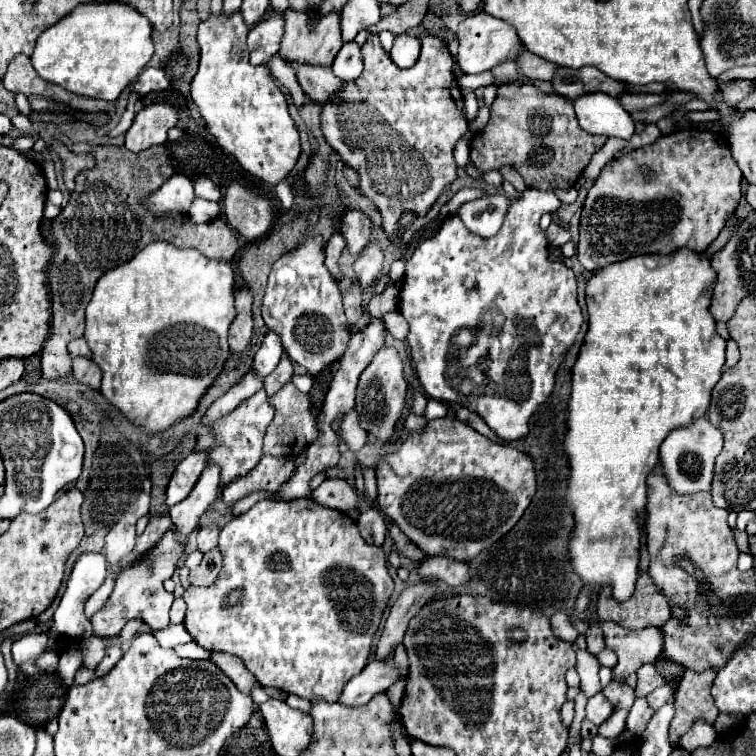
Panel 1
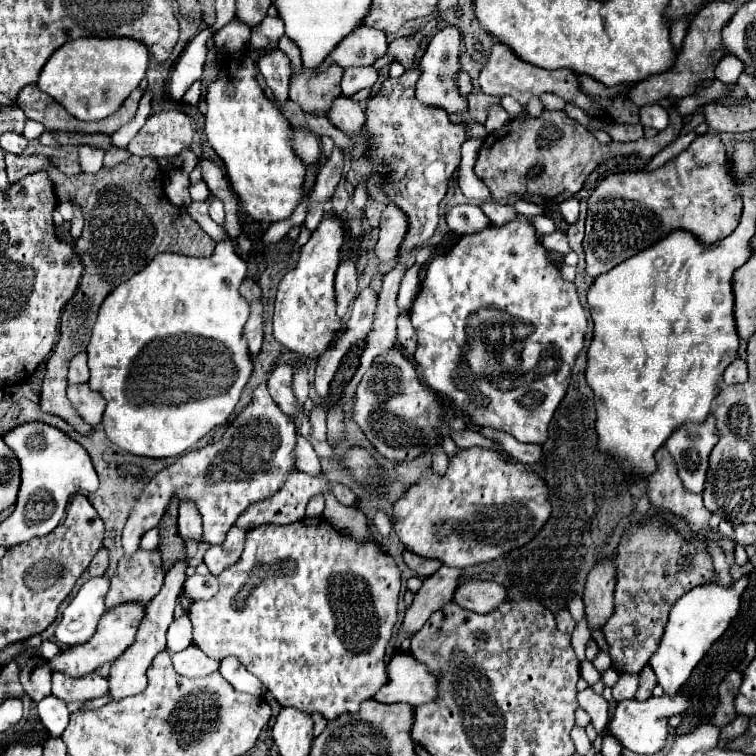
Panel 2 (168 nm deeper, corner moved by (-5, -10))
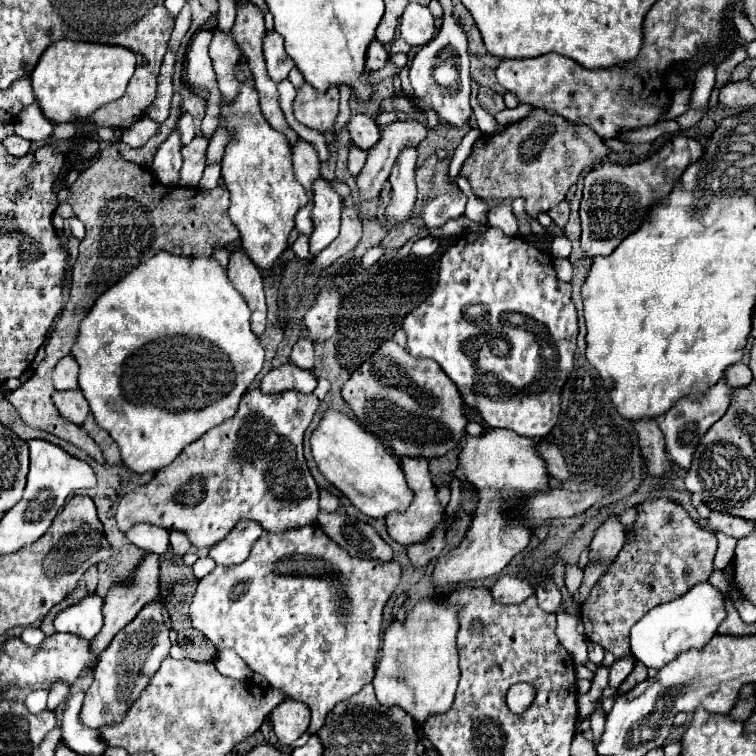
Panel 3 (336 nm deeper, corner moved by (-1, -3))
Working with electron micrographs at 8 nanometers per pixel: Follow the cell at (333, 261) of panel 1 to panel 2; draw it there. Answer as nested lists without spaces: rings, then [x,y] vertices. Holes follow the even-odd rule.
[[[351,259],[341,261],[335,275],[335,295],[337,295],[337,311],[343,317],[347,313],[349,303],[357,295],[357,269]]]

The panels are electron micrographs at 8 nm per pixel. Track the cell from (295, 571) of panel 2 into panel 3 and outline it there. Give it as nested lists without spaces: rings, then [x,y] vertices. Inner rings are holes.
[[[309,526],[309,528],[291,528],[287,532],[263,532],[263,536],[255,542],[255,548],[251,550],[251,556],[239,564],[239,566],[217,566],[209,576],[201,578],[197,584],[197,592],[193,596],[191,602],[191,622],[193,626],[207,636],[217,648],[231,648],[235,652],[239,652],[239,656],[247,662],[247,666],[257,672],[263,674],[271,686],[285,690],[285,694],[293,700],[305,702],[311,710],[311,722],[313,728],[309,728],[309,734],[319,732],[319,728],[325,722],[327,712],[341,700],[351,698],[353,694],[357,694],[365,684],[369,684],[375,676],[375,660],[377,660],[377,652],[381,646],[381,622],[383,622],[383,606],[389,600],[389,596],[393,594],[393,590],[397,588],[401,578],[401,566],[397,562],[391,564],[379,564],[377,560],[355,560],[351,556],[347,556],[347,552],[343,552],[343,548],[339,548],[333,540],[329,540],[329,536],[319,528],[319,526]]]

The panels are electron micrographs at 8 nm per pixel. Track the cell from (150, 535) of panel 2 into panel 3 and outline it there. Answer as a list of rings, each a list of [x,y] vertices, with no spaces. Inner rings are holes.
[[[135,524],[127,538],[141,550],[153,554],[165,554],[169,550],[169,532],[165,528],[155,528],[151,524]]]

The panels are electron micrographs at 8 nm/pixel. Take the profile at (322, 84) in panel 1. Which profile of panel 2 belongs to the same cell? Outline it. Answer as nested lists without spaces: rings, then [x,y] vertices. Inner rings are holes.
[[[339,95],[331,101],[331,107],[327,109],[325,117],[337,127],[341,129],[345,135],[353,137],[361,131],[363,123],[365,123],[365,115],[363,115],[363,103],[355,101],[351,97]]]

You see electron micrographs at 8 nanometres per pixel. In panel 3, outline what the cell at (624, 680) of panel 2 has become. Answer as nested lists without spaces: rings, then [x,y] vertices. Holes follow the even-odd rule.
[[[627,654],[627,656],[619,658],[619,660],[615,660],[613,666],[611,666],[609,686],[617,688],[617,686],[619,686],[619,684],[629,676],[629,674],[631,674],[631,670],[633,670],[633,656],[631,656],[631,654]]]

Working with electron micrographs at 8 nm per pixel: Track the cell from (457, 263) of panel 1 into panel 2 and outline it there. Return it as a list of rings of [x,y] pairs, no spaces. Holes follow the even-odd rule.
[[[517,215],[513,221],[509,221],[505,225],[491,225],[491,227],[487,227],[475,235],[463,235],[447,255],[433,257],[427,271],[425,271],[421,291],[413,301],[409,317],[411,317],[411,323],[417,331],[415,361],[421,367],[421,375],[425,377],[429,387],[433,387],[439,395],[447,397],[459,411],[467,413],[471,417],[471,421],[479,427],[491,427],[497,431],[505,431],[521,443],[539,443],[539,445],[545,443],[549,421],[551,421],[555,409],[559,407],[567,387],[569,387],[571,369],[575,365],[577,353],[583,349],[583,343],[585,343],[587,315],[579,303],[575,283],[565,281],[561,277],[559,269],[547,259],[547,249],[543,247],[541,239],[535,237],[535,227],[529,223],[529,219],[525,215]]]

